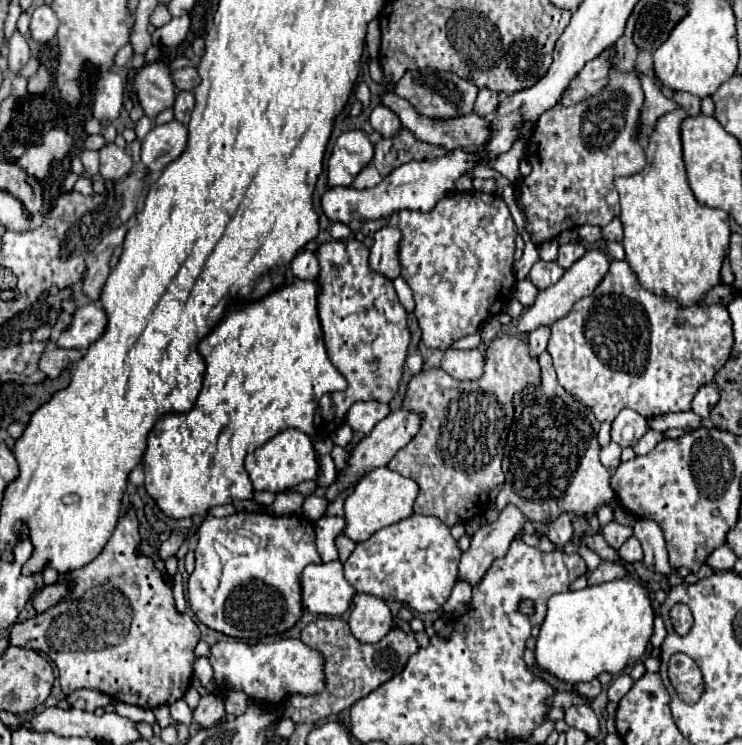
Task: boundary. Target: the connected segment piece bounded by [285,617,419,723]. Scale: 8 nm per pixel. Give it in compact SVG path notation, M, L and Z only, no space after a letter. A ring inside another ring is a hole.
M321 617L313 623L309 623L303 633L301 641L319 651L325 659L325 687L323 691L315 695L291 695L285 703L285 715L291 717L295 723L317 723L321 719L327 719L329 715L339 715L345 709L351 709L353 703L367 697L371 691L375 691L379 685L395 677L403 671L407 659L417 653L419 645L413 637L413 633L405 633L399 627L393 627L379 643L363 645L359 643L349 625L339 617ZM355 687L355 691L353 691Z

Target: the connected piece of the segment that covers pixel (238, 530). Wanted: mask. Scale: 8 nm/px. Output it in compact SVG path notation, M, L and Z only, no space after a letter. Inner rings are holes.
M239 511L231 517L207 517L199 527L199 541L195 549L195 571L189 577L189 605L197 619L213 631L219 631L235 639L263 639L271 635L283 635L303 615L301 601L301 573L307 565L319 565L321 557L315 547L315 527L303 515L269 515ZM213 543L231 551L231 559L223 563L219 585L213 587Z

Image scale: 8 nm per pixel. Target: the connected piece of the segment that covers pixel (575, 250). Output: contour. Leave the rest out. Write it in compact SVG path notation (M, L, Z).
M565 243L559 247L559 259L557 263L563 267L563 269L569 269L577 259L581 259L585 253L585 247L581 243Z

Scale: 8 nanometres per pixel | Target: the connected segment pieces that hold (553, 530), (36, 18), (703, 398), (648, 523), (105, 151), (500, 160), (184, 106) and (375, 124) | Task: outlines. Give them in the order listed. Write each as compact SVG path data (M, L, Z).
M563 513L553 521L545 523L543 535L555 543L555 545L565 545L569 539L573 539L573 527L571 527L571 515Z
M41 5L31 15L31 37L39 43L49 43L57 35L57 15L49 5Z
M713 383L701 387L701 391L697 391L697 395L693 397L693 403L691 403L691 411L695 415L699 415L701 419L707 419L709 417L709 411L713 409L713 405L717 403L719 395L717 395L717 387L713 387Z
M641 517L633 525L633 529L635 529L635 537L643 545L643 553L645 553L643 563L653 571L669 575L671 565L667 561L667 549L665 549L665 539L663 539L661 527L651 517Z
M109 143L105 145L103 149L99 151L100 169L99 173L103 179L111 179L111 181L117 181L117 179L123 179L131 173L133 169L133 159L131 155L117 147L115 143Z
M517 139L509 151L505 151L505 153L493 157L493 159L487 161L485 165L491 167L491 169L495 169L497 173L501 173L503 177L507 177L511 183L517 185L517 183L521 181L519 161L523 159L523 155L525 155L525 141Z
M181 91L175 99L175 105L173 105L173 111L175 111L175 119L183 125L189 123L191 119L191 111L193 111L193 105L195 105L195 99L193 99L193 93L189 91Z
M379 103L371 111L371 127L377 133L381 133L383 137L393 137L401 129L401 121L397 119L397 115L393 111L389 111L389 107Z

